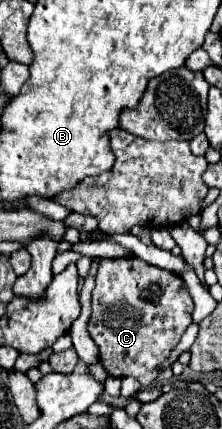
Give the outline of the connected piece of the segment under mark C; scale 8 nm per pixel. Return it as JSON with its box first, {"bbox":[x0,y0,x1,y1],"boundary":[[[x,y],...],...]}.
{"bbox":[88,257,192,387],"boundary":[[[138,257],[100,259],[88,331],[100,349],[100,363],[108,375],[132,375],[142,387],[148,387],[158,377],[156,367],[168,359],[192,323],[192,309],[192,297],[180,275],[148,265]]]}

